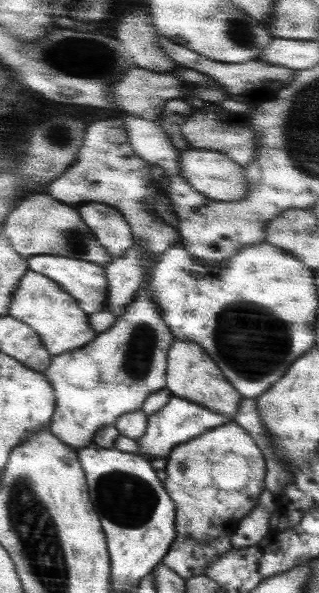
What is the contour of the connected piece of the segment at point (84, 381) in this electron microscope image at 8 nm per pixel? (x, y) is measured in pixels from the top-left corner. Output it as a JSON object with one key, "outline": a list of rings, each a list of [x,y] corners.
{"outline":[[[143,245],[140,248],[145,252],[149,274],[136,300],[124,309],[107,332],[97,336],[97,340],[73,354],[53,356],[53,364],[45,372],[56,387],[59,399],[56,416],[49,427],[57,438],[77,450],[93,445],[101,429],[116,424],[125,413],[142,409],[149,396],[166,388],[165,364],[174,334],[164,321],[164,310],[152,298],[151,276],[158,257]]]}

